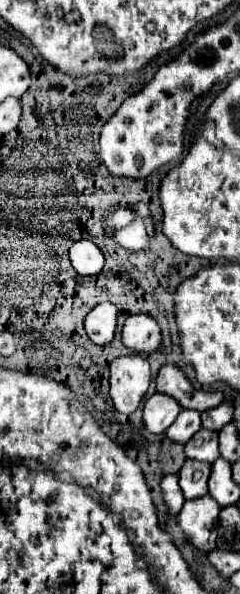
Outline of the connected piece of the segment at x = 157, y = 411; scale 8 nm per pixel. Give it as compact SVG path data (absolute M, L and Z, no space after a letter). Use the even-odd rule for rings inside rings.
M155 393L145 403L143 421L151 433L163 433L169 429L169 425L175 421L179 413L181 405L175 403L173 397L167 397L165 393Z

